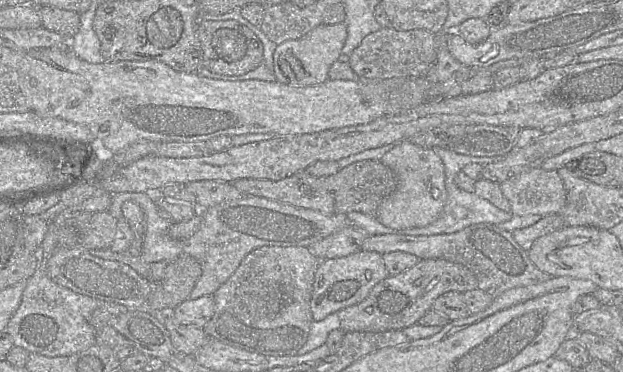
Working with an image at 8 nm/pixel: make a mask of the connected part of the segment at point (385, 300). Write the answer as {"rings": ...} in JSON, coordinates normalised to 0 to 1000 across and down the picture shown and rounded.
{"rings":[[[674,696],[663,718],[607,758],[578,815],[544,833],[539,841],[546,860],[544,884],[554,895],[647,887],[669,871],[706,793],[721,782],[745,788],[766,774],[762,739],[745,712],[713,696]]]}

